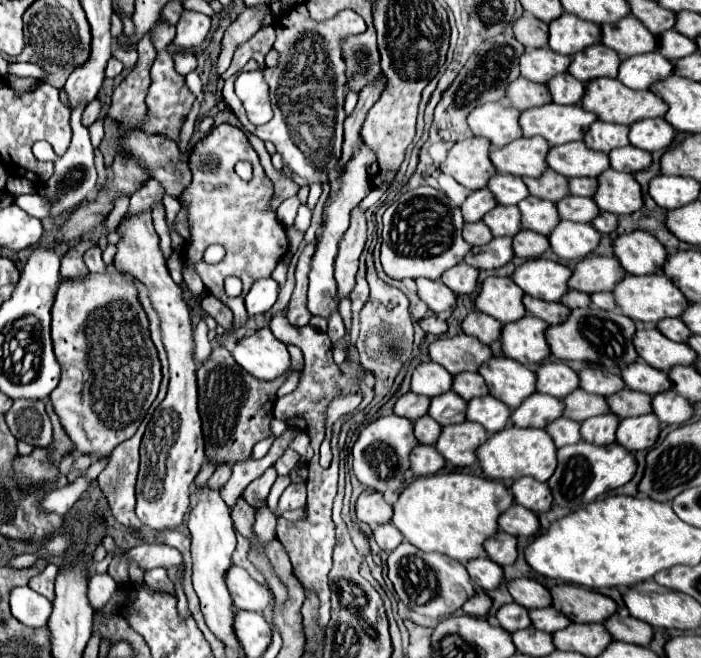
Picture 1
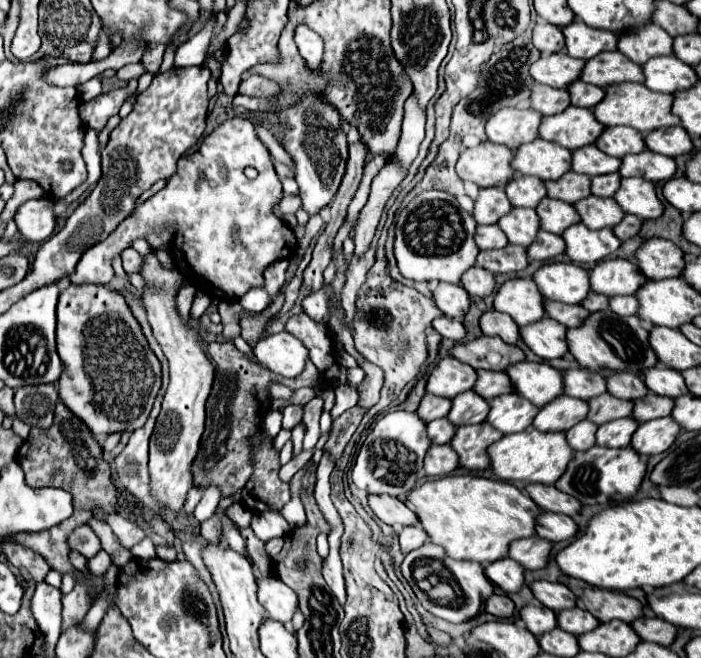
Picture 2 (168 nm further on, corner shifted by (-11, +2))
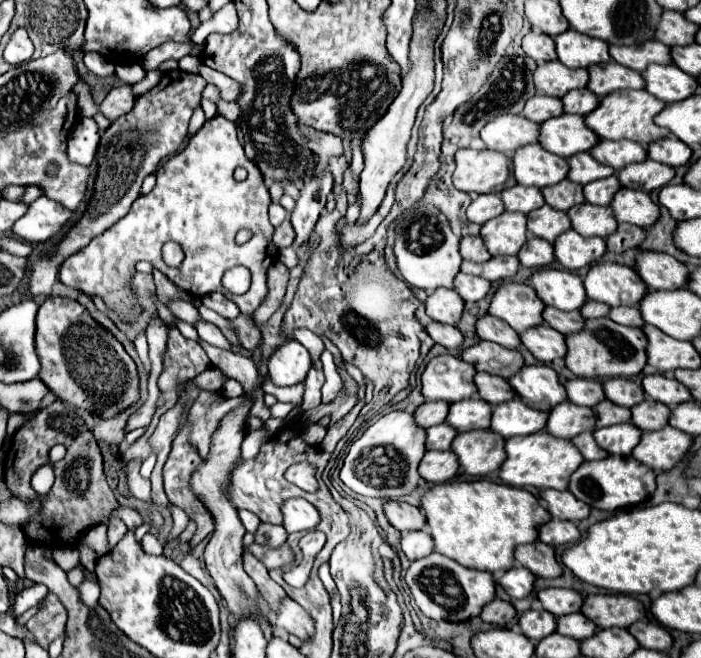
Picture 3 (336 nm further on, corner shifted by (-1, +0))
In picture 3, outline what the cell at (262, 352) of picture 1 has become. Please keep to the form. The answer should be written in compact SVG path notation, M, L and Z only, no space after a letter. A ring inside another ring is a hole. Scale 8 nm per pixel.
M287 340L269 358L269 378L277 386L293 386L305 380L311 368L311 356L297 340Z

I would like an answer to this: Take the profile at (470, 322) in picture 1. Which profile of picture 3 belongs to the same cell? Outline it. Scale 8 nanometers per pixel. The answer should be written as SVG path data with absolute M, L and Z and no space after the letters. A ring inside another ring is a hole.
M485 314L477 320L477 334L481 340L491 340L505 348L517 348L521 344L519 334L507 322L503 322L491 314Z

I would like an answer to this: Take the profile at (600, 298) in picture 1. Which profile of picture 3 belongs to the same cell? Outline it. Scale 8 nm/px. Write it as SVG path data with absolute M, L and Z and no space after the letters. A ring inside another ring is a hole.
M619 306L619 308L611 308L609 318L613 318L617 324L623 326L635 326L635 328L643 328L645 320L639 312L637 306Z

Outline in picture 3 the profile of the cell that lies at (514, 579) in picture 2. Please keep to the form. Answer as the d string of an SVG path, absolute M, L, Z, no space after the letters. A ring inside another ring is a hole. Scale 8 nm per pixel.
M515 566L505 572L505 576L499 580L499 584L505 588L505 592L511 598L525 598L531 594L531 590L535 586L535 576L527 568Z

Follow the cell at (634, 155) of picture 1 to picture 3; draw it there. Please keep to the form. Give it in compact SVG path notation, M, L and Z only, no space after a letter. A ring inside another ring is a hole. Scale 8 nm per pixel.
M645 160L641 164L631 164L629 168L623 168L617 172L617 178L625 188L641 190L641 192L651 192L655 188L663 188L669 184L669 180L675 176L675 170L667 164Z

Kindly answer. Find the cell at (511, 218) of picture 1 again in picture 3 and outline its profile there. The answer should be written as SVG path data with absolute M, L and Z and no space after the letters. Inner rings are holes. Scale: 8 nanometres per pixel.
M503 212L481 226L481 238L491 256L517 256L527 242L527 216Z

